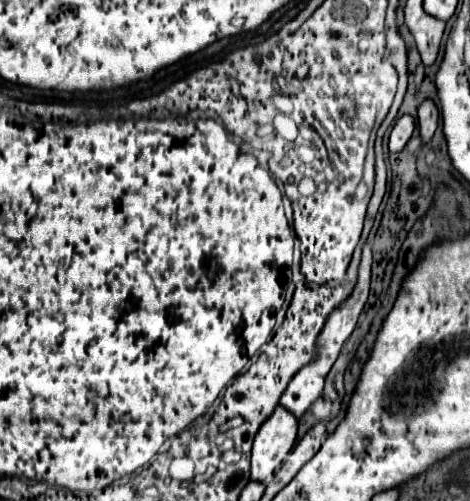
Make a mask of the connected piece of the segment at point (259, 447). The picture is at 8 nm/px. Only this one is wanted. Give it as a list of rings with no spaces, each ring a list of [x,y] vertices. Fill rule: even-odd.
[[[276,406],[274,414],[260,426],[254,446],[252,446],[252,462],[250,462],[250,480],[266,482],[274,470],[282,464],[286,454],[292,450],[296,442],[298,420],[286,408]]]

